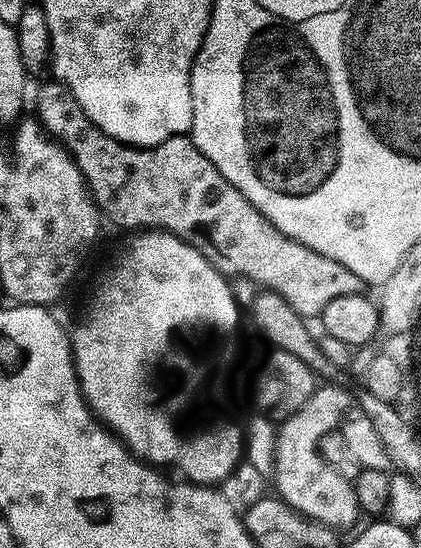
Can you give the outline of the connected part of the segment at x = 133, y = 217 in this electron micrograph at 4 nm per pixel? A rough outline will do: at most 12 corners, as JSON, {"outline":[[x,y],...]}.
{"outline":[[36,92],[101,217],[319,317],[364,280],[279,232],[191,135],[133,148]]}

